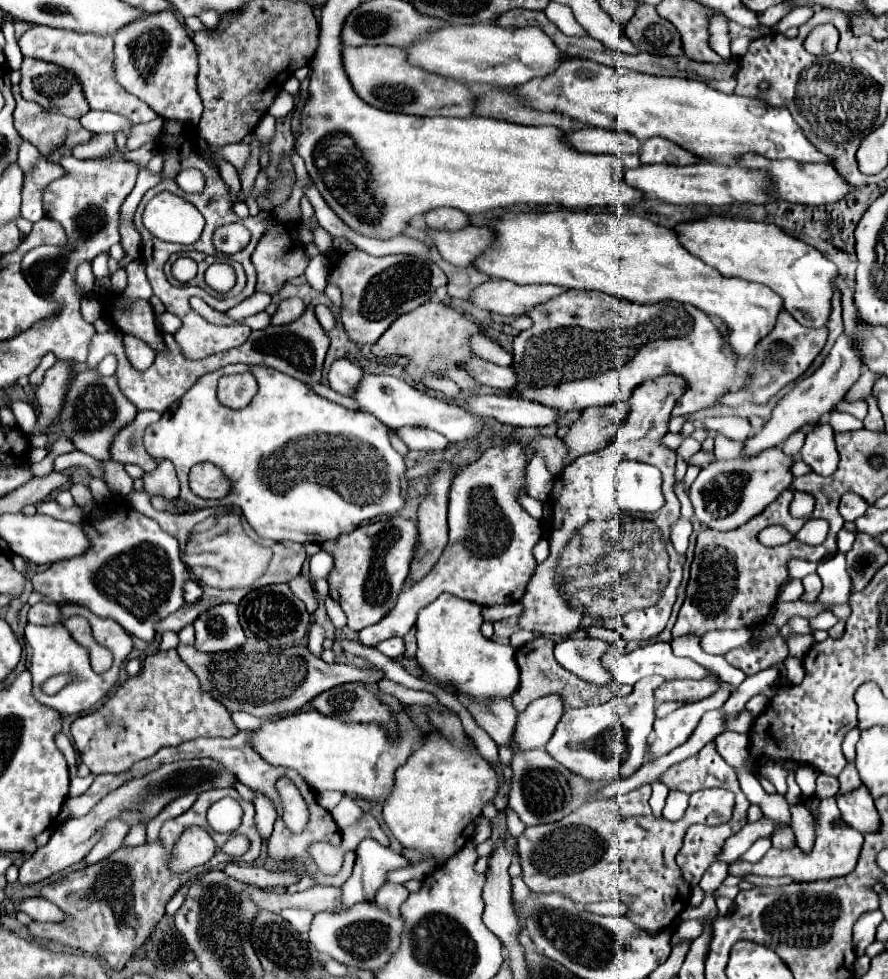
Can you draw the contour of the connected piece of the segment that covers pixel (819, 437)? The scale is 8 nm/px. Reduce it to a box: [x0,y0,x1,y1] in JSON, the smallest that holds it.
[800,424,840,476]

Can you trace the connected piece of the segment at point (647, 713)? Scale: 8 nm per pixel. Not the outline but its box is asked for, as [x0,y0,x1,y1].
[546,676,664,788]

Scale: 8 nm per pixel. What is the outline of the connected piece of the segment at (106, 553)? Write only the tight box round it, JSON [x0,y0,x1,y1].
[14,502,188,642]

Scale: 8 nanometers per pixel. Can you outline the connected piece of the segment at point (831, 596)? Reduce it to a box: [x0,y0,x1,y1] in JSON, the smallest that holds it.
[818,552,852,606]

